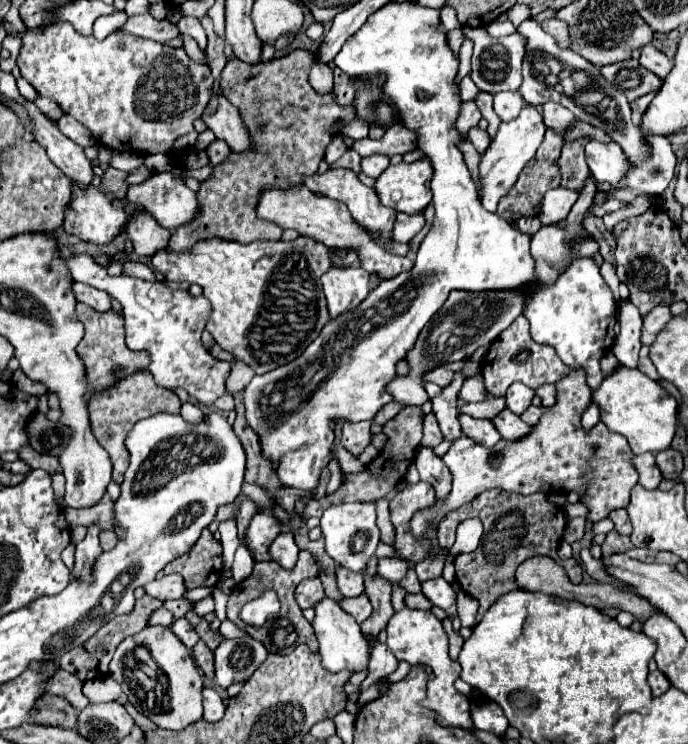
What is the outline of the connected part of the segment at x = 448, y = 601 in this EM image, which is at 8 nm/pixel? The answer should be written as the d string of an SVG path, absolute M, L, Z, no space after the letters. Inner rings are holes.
M438 578L438 580L422 582L422 594L432 602L432 606L438 606L448 614L454 630L458 632L460 630L460 618L458 618L458 610L456 610L454 588L444 578Z

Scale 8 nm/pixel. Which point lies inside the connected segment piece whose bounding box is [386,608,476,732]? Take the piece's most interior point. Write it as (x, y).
(417, 636)

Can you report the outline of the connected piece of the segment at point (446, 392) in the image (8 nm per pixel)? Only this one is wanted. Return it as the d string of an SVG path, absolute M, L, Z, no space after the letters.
M456 372L452 382L442 388L442 392L434 398L430 398L432 402L432 412L440 424L440 430L444 434L444 438L458 438L462 434L462 426L458 422L458 408L456 408L456 402L458 402L458 392L462 388L462 382L464 382L464 374L462 372Z

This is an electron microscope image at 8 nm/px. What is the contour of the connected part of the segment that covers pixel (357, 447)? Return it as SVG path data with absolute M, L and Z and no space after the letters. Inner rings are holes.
M344 422L344 426L342 426L342 446L354 458L358 458L364 452L364 448L370 444L370 440L372 440L370 424L372 422L358 422L358 424Z

